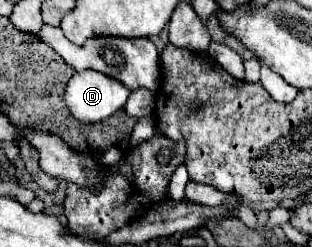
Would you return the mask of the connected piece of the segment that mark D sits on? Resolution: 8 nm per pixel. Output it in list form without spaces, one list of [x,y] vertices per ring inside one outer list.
[[[79,71],[67,85],[65,101],[75,119],[83,123],[103,121],[123,109],[129,97],[127,87],[97,71]]]

